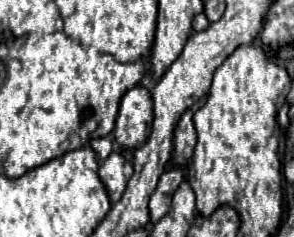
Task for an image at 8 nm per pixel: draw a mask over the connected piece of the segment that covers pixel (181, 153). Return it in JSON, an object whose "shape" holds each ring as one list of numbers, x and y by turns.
{"shape":[[188,109,180,117,180,123,174,131,174,157,170,161,174,165,184,165,186,167,192,159,192,153,194,153,194,147,196,147,196,141,198,141,192,117,194,117,194,111]]}

